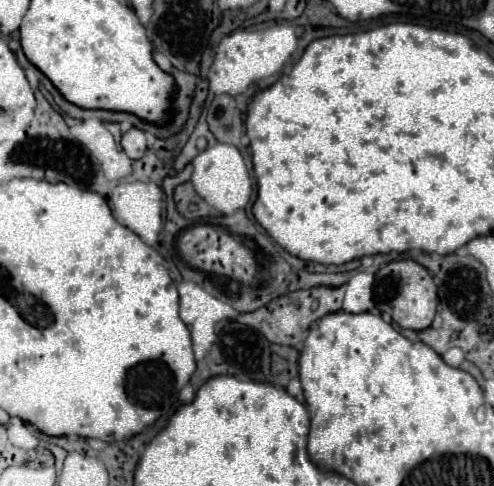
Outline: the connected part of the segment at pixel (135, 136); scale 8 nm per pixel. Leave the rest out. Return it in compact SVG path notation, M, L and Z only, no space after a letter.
M130 128L124 136L122 136L122 148L128 154L130 160L138 160L146 154L146 136L142 130L138 128Z

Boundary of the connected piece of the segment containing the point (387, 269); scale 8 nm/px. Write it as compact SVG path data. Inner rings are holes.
M414 260L390 262L376 272L374 304L382 314L392 318L400 328L424 330L432 324L434 314L436 314L436 306L438 306L436 284L432 282L432 286L430 286L430 280L432 280L432 276L428 274L428 270Z

